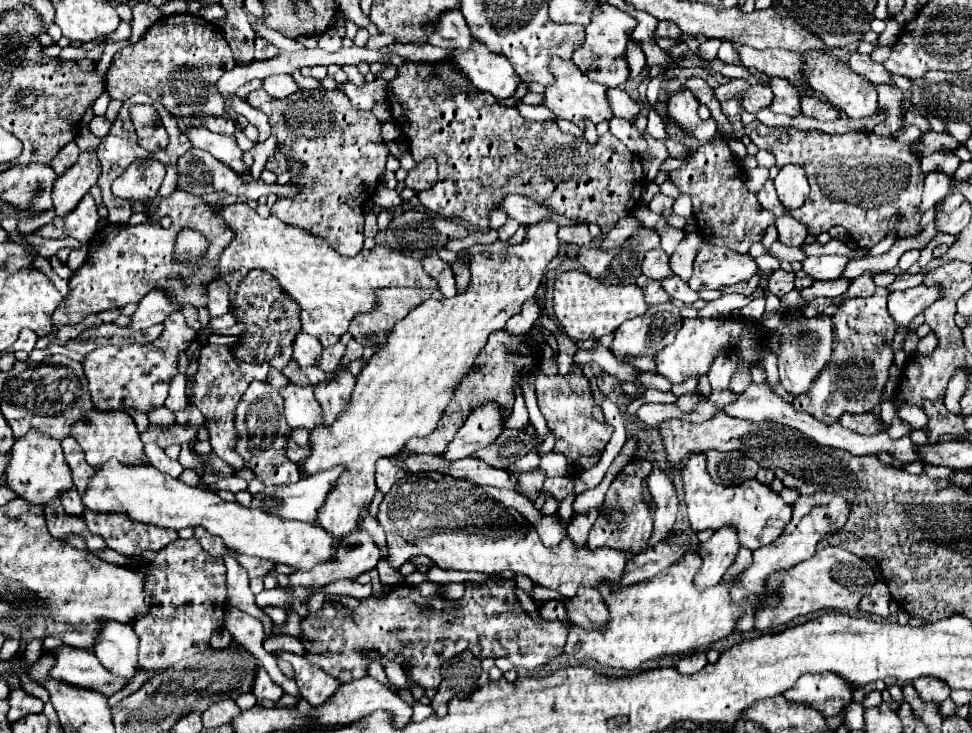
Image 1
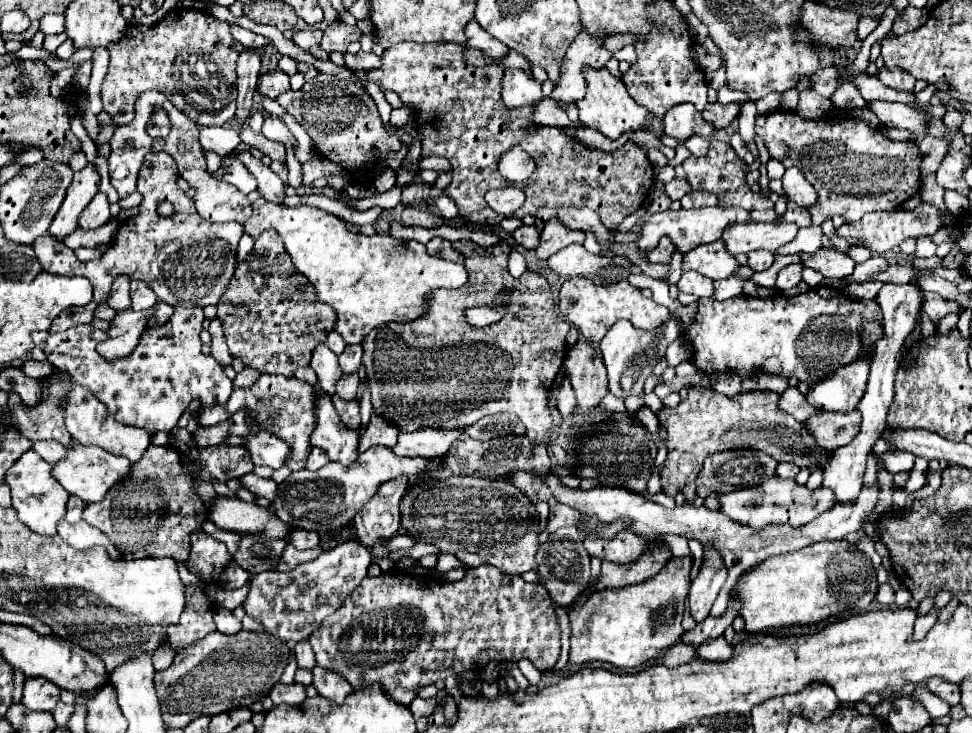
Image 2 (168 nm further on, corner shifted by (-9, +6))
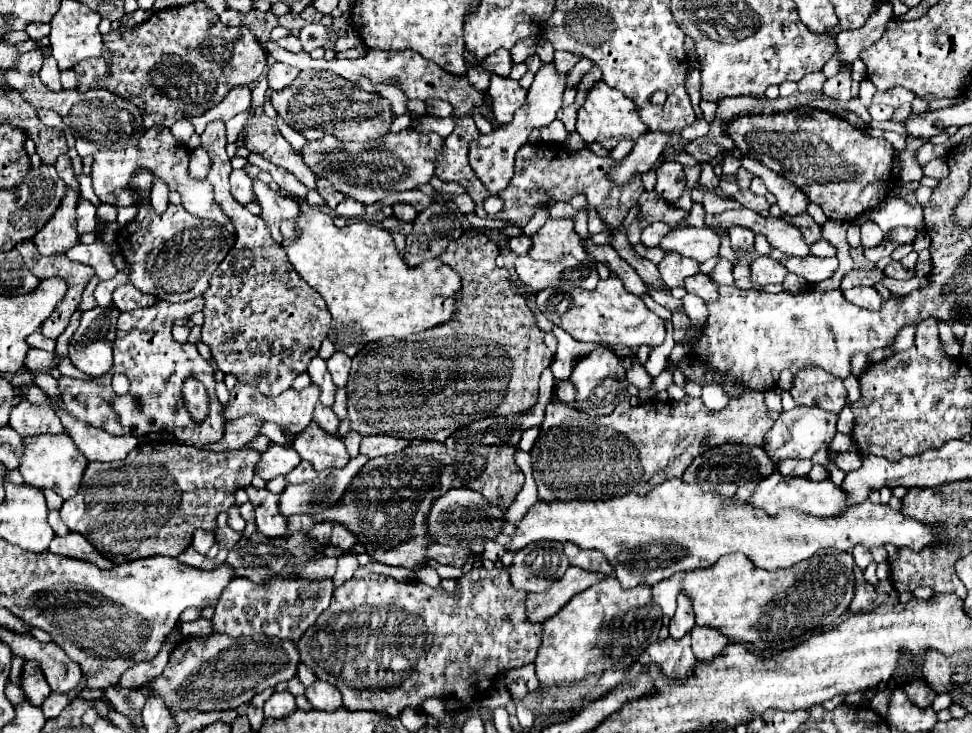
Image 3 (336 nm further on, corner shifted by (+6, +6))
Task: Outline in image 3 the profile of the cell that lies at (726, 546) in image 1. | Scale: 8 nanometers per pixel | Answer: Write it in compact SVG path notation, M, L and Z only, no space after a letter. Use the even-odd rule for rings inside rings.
M680 593L676 615L670 619L668 627L670 627L670 637L676 639L676 641L692 631L692 627L694 627L694 611L692 611L692 603L686 597L686 593Z

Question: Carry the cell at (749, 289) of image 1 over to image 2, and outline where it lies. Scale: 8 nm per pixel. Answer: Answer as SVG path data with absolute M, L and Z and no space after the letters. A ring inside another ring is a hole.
M753 251L747 255L749 261L747 261L747 267L751 267L753 271L767 271L771 265L773 265L773 253L767 253L767 251Z

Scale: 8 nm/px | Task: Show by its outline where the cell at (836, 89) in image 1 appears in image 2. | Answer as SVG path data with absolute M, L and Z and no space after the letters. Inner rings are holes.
M869 101L867 107L887 127L909 129L909 131L923 131L925 129L923 127L925 125L925 117L919 111L911 109L909 105L903 105L903 103L885 103L885 101Z

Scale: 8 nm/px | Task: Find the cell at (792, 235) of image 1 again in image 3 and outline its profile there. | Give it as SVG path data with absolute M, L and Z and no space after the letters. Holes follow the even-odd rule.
M688 227L688 229L672 229L664 241L658 245L664 251L676 251L682 257L690 257L698 263L704 263L718 255L720 237L714 229Z

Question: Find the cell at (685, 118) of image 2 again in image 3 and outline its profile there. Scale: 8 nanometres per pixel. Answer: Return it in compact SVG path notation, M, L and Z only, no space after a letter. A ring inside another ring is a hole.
M646 133L642 135L632 151L616 165L608 171L610 181L616 181L616 185L630 181L634 175L642 175L646 171L652 169L652 165L658 161L660 153L666 149L670 141L668 133Z

